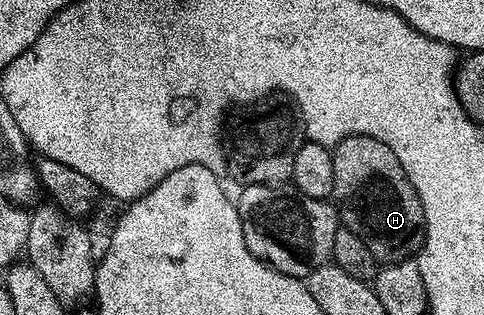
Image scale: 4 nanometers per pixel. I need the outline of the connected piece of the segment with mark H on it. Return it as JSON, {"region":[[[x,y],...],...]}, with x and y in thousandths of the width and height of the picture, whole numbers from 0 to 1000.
{"region":[[[729,429],[698,451],[686,473],[690,505],[690,594],[686,625],[698,667],[698,686],[709,724],[729,727],[731,737],[764,784],[764,810],[787,844],[814,841],[822,829],[839,829],[857,819],[868,800],[868,775],[876,768],[876,660],[839,556],[831,543],[831,517],[789,454],[771,435],[756,429]]]}

